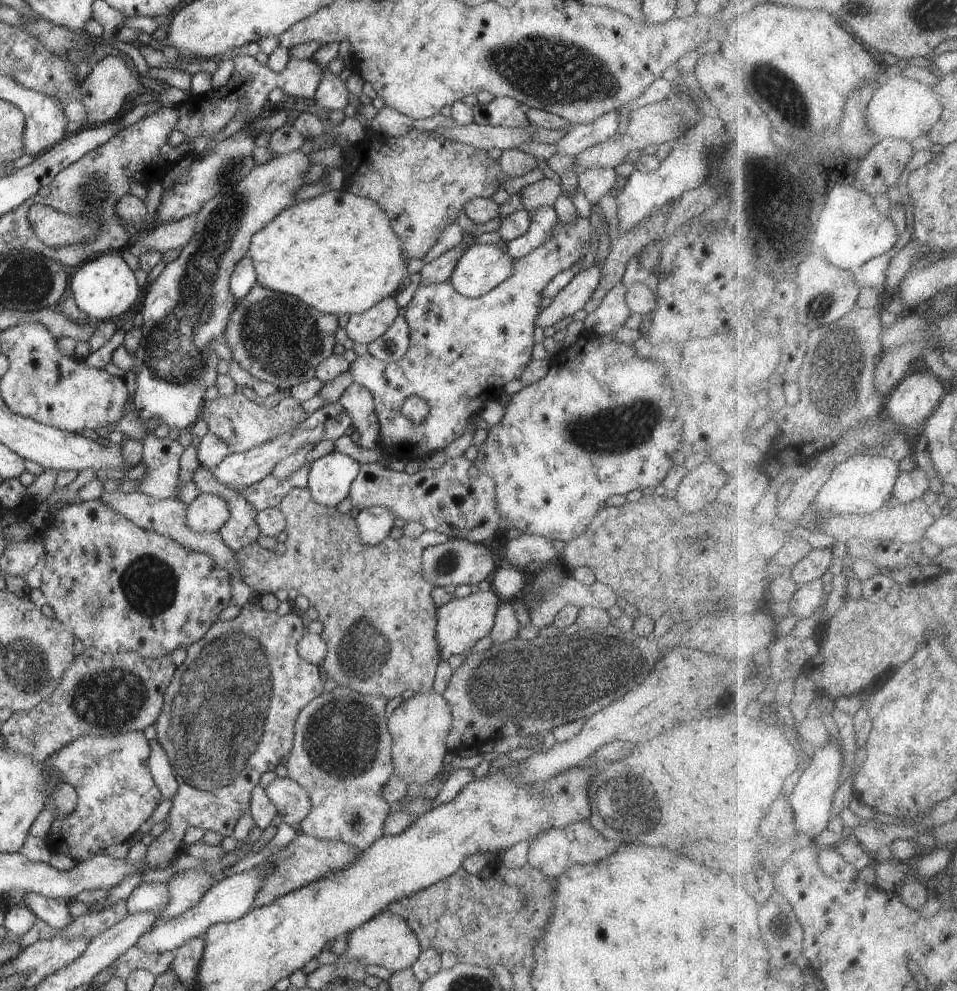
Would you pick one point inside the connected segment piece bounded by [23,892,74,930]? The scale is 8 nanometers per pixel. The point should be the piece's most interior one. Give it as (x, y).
(55, 913)

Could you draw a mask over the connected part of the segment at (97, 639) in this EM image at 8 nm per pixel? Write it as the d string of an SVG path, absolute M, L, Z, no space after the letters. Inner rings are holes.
M105 499L88 500L84 502L66 502L54 514L52 525L46 526L42 530L42 544L44 556L44 569L42 572L42 584L40 592L46 597L46 605L52 608L55 620L60 620L66 630L70 630L75 638L78 638L85 647L98 648L102 652L114 654L134 652L142 658L160 658L166 654L172 654L177 648L189 648L196 640L200 640L206 635L208 628L218 621L218 614L228 607L230 598L232 598L232 588L228 574L218 568L210 556L202 554L202 552L188 552L188 548L182 548L181 545L175 543L174 540L167 539L166 536L160 536L157 532L147 531L146 529L136 526L126 516L122 516L120 512L116 512L109 502Z

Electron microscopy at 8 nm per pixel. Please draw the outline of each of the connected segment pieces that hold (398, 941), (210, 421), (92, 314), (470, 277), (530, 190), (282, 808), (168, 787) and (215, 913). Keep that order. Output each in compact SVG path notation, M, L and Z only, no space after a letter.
M387 909L362 926L358 926L353 932L348 932L348 948L344 954L338 956L334 962L342 966L346 960L356 960L366 966L381 966L394 974L411 968L420 957L421 947L414 936L414 932L408 927L406 920L389 912Z
M242 392L230 396L219 395L214 400L204 399L199 416L200 420L208 424L209 432L226 442L232 453L248 452L260 444L278 440L278 436L289 435L308 418L310 413L305 412L302 404L289 394L284 394L273 408L268 408L249 400Z
M121 252L100 255L93 260L84 262L80 269L70 278L70 292L78 308L88 316L89 321L117 320L128 314L136 306L140 296L140 287L135 272L122 258Z
M500 241L496 244L476 244L474 243L458 260L454 274L449 279L452 286L466 298L484 296L498 287L498 284L504 282L514 274L514 257L510 256L507 246L504 249L500 247Z
M546 177L524 186L519 192L523 208L532 212L532 210L536 210L540 206L542 208L550 208L550 206L554 208L556 200L562 196L563 187Z
M288 777L275 778L266 787L266 795L276 807L283 822L297 826L310 812L310 796L300 784Z
M150 739L150 757L147 761L148 769L163 800L170 800L178 791L177 778L174 777L173 766L170 765L169 756L156 739Z
M258 865L250 868L248 872L242 872L242 874L220 880L212 890L208 890L204 894L204 897L198 905L190 908L184 914L180 914L180 916L172 918L168 922L160 923L152 928L152 930L148 930L140 936L135 946L140 948L140 950L144 950L144 952L173 951L176 948L180 948L184 942L192 940L192 938L198 938L198 936L204 937L206 930L212 924L239 920L244 914L253 910L254 896L256 896L256 892L258 892L260 886L262 886L262 870L258 868Z

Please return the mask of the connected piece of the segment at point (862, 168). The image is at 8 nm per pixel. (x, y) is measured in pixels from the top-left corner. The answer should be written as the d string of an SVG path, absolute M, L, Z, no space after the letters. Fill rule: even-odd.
M894 137L884 139L860 162L855 185L858 186L858 188L867 190L873 195L888 192L892 186L896 186L900 183L900 176L906 172L906 168L908 168L908 164L912 162L916 151L916 148L912 146L912 142L909 140Z

